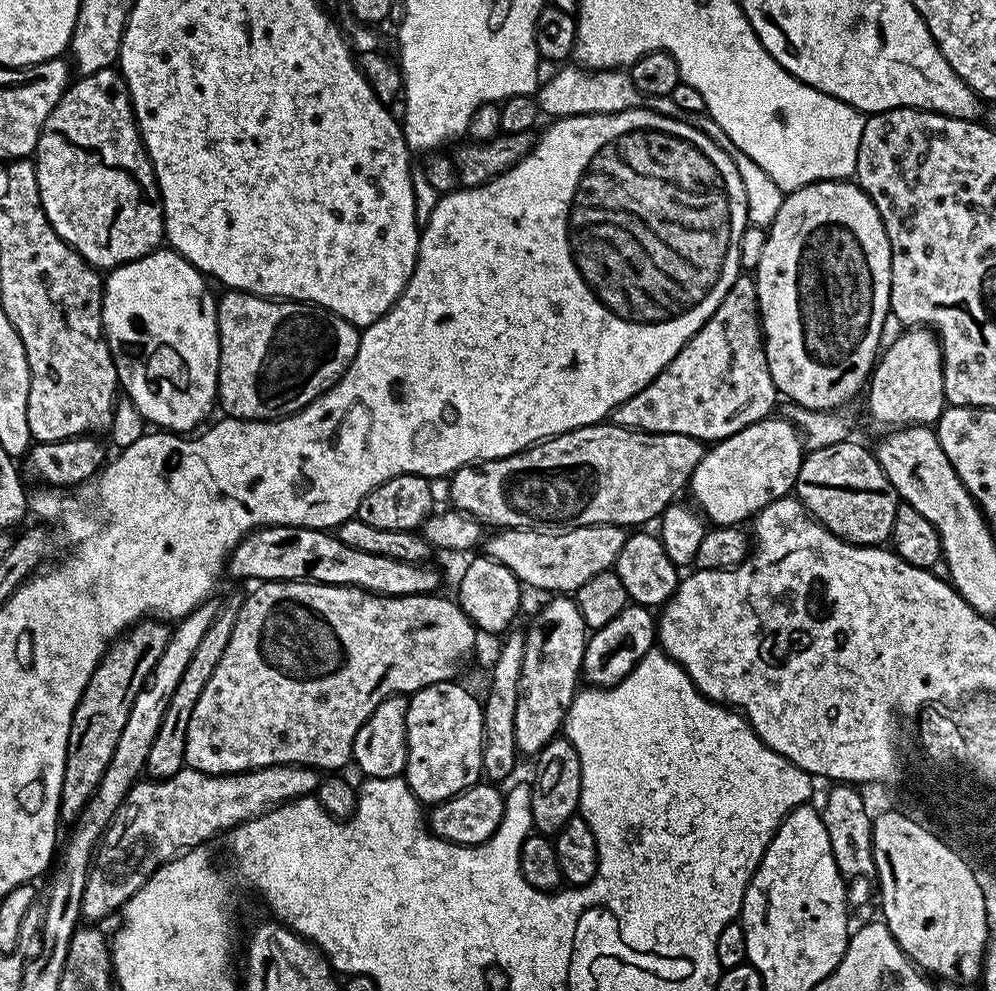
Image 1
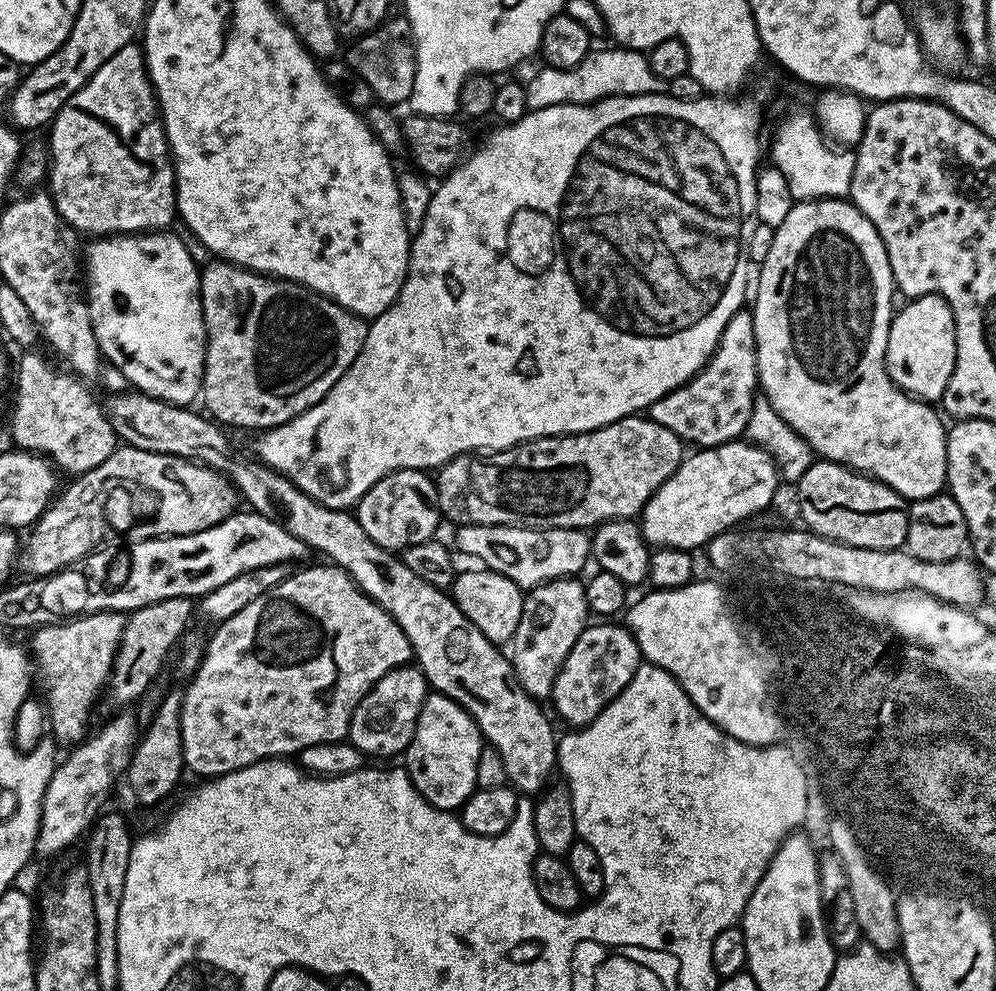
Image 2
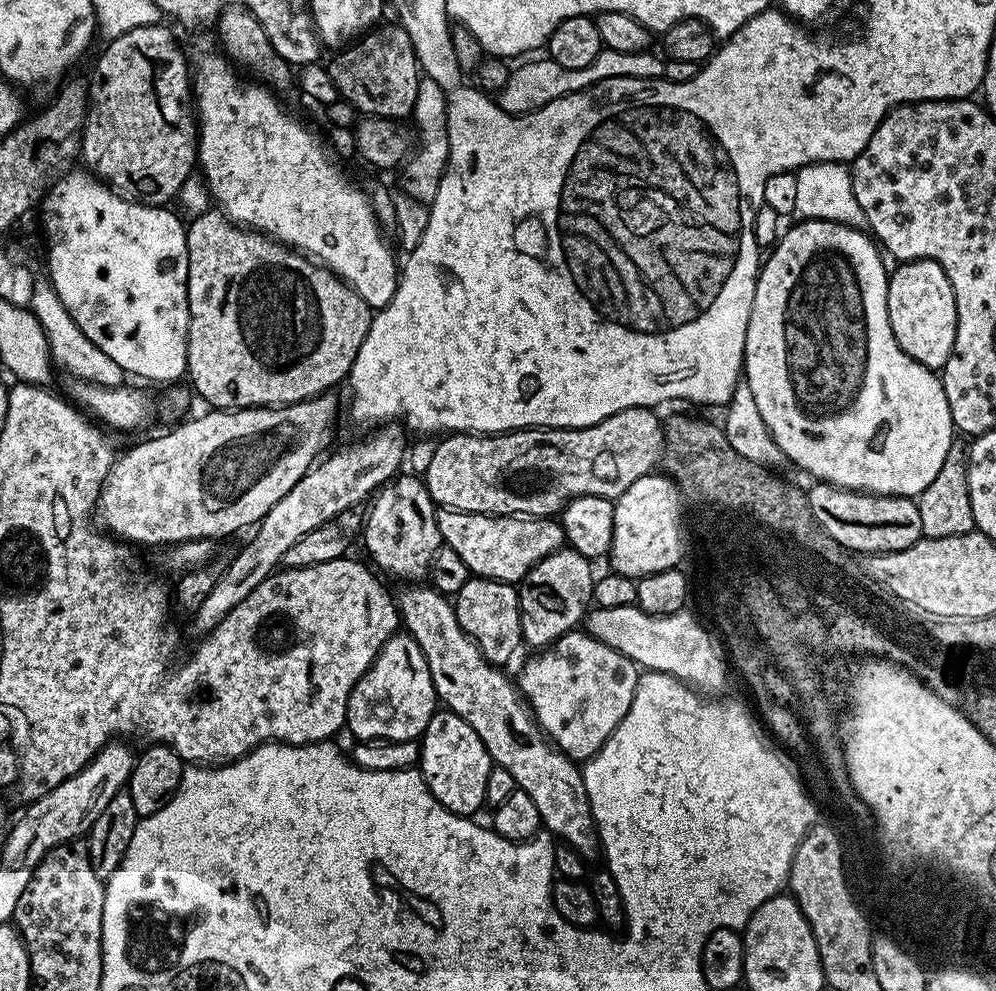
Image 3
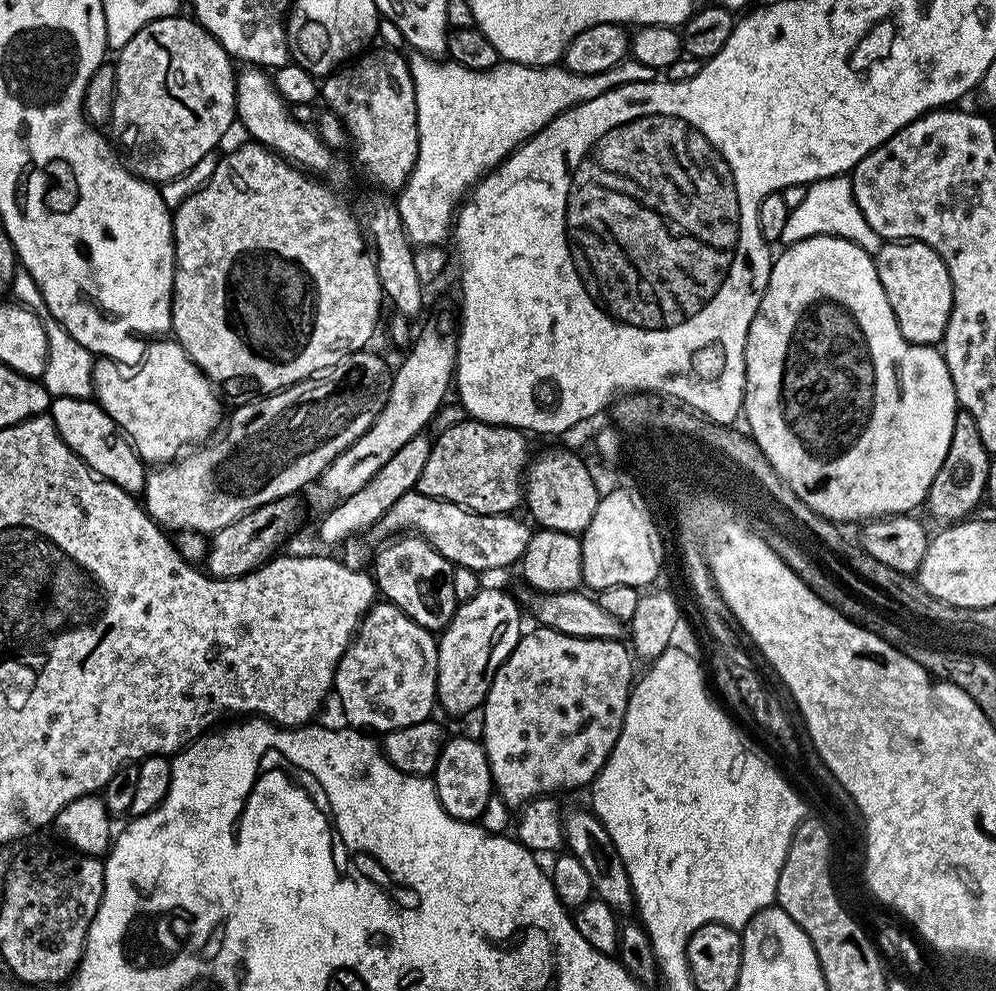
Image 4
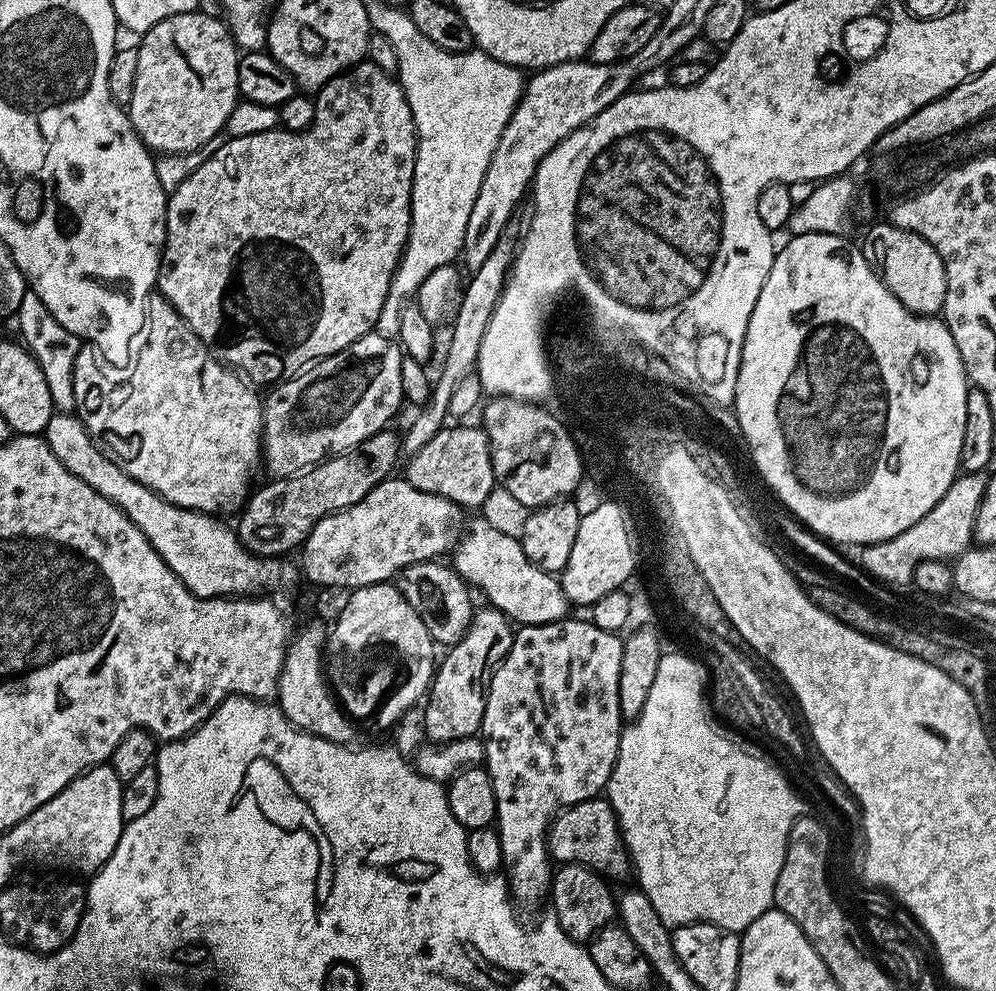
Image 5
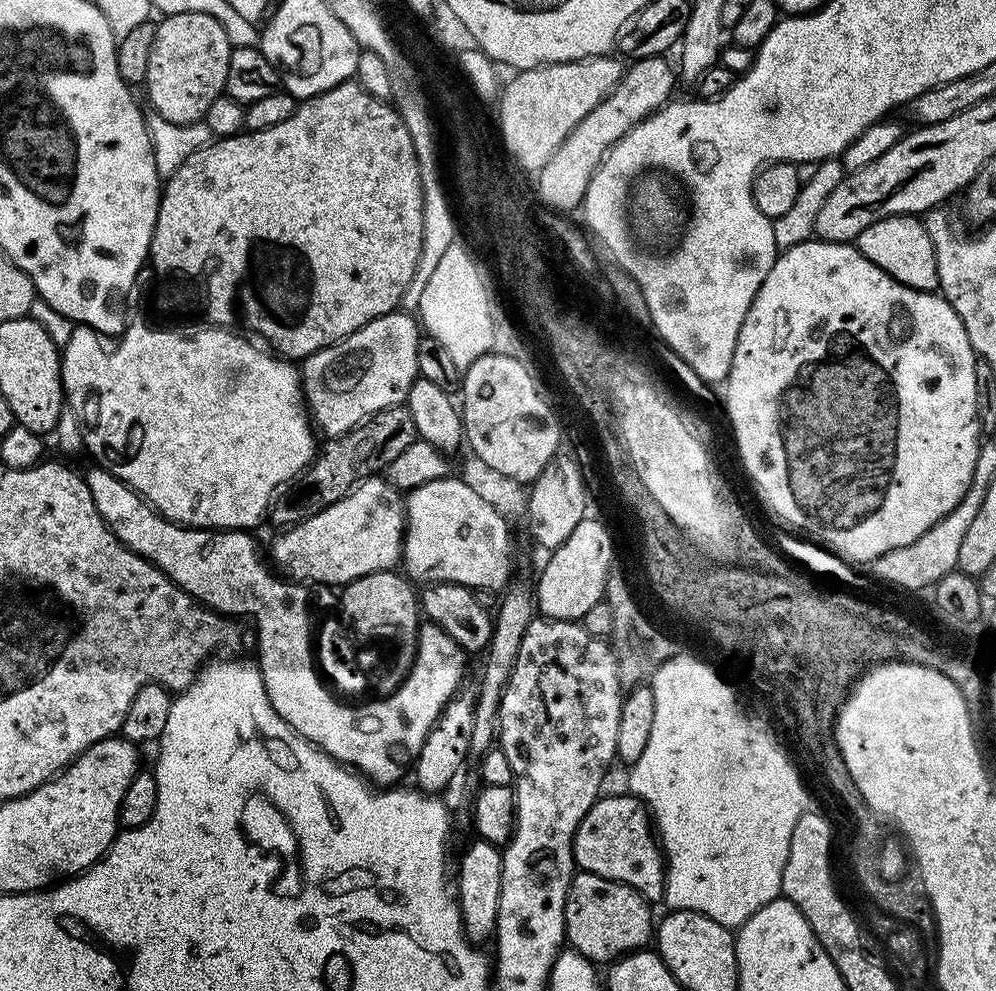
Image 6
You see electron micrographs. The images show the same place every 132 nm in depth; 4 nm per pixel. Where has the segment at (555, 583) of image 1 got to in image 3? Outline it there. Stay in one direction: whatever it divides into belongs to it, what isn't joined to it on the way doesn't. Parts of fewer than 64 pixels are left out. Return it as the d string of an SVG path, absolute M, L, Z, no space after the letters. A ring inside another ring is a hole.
M440 508L435 517L441 541L466 562L469 573L480 578L519 582L539 560L566 544L563 528L552 518L483 516L453 508Z

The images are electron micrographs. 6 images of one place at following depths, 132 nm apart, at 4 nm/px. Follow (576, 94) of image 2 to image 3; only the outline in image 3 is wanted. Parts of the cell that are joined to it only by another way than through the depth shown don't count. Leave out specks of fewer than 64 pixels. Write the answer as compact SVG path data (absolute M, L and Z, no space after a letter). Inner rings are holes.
M605 50L593 64L582 70L566 70L558 66L558 62L541 58L537 64L524 64L520 69L516 68L511 73L498 104L508 114L531 114L558 98L568 96L572 92L581 92L584 88L591 88L593 84L602 82L606 78L629 76L635 80L658 80L664 75L665 61L652 55L651 51L638 54L618 54Z

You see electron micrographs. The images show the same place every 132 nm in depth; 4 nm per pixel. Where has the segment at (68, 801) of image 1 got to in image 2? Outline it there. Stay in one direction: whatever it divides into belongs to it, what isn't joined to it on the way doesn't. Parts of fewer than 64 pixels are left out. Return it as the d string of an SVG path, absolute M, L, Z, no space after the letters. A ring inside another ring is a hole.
M174 598L173 600L161 600L158 604L147 604L136 609L127 617L124 625L124 636L120 639L120 649L116 652L116 663L112 666L112 678L110 681L110 696L120 706L132 706L136 699L152 684L152 679L160 672L160 667L168 660L168 655L181 643L182 637L189 631L188 611L194 608L193 601L188 598Z

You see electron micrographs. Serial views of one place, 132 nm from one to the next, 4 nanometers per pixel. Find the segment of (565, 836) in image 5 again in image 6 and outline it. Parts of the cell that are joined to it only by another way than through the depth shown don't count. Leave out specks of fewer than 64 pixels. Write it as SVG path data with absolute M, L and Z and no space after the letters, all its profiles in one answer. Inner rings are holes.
M604 794L594 802L594 806L590 806L590 810L584 815L574 834L572 858L575 867L581 872L598 874L607 880L630 886L638 895L643 896L649 902L663 901L666 865L659 839L654 831L652 817L649 816L648 809L635 796L623 795L608 796L608 794Z

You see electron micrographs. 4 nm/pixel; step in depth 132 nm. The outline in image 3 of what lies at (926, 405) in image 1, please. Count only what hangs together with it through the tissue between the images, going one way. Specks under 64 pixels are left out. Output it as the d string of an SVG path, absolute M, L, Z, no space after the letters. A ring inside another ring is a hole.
M910 260L895 266L888 278L886 298L890 330L900 349L914 362L933 370L943 369L956 337L956 303L950 278L933 260Z

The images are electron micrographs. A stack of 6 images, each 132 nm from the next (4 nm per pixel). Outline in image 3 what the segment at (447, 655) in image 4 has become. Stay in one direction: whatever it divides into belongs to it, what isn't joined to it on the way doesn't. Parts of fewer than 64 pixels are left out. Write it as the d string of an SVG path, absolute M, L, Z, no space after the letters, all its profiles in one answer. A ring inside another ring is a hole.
M470 578L455 597L454 607L460 629L472 637L472 641L479 646L488 663L504 666L504 663L515 654L516 647L521 647L520 597L511 583L487 578Z

